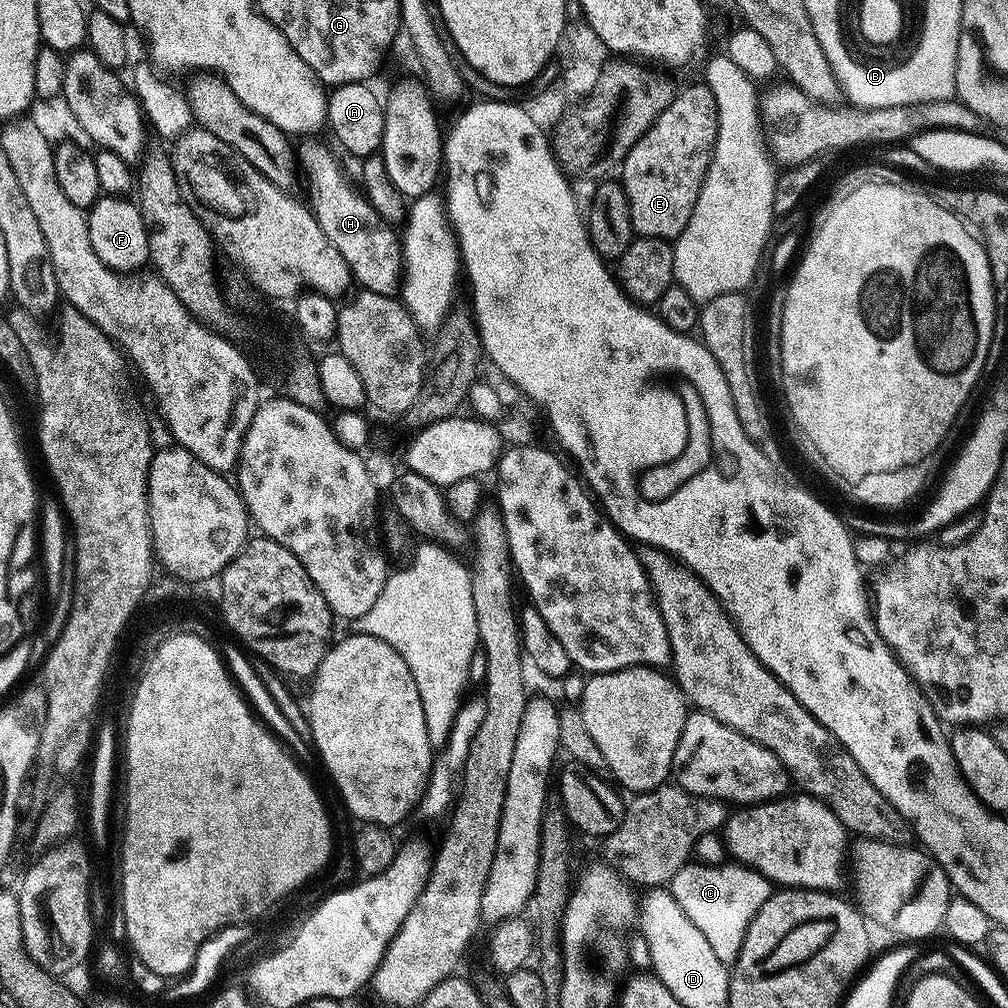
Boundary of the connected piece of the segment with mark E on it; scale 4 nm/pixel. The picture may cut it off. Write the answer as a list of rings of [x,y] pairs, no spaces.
[[[699,82],[678,94],[676,92],[646,134],[642,134],[637,144],[629,150],[622,165],[622,173],[624,172],[622,183],[624,193],[628,196],[632,230],[637,237],[649,236],[672,242],[686,229],[711,164],[717,128],[715,95],[711,93],[706,83]]]

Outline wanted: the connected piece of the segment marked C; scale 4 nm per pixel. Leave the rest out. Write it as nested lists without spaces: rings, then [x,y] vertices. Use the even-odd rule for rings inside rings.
[[[689,862],[678,870],[678,874],[674,874],[670,891],[678,906],[682,906],[686,918],[702,930],[714,954],[718,954],[725,966],[731,966],[736,963],[742,950],[750,922],[769,903],[770,881],[744,862],[728,862],[721,867]]]

